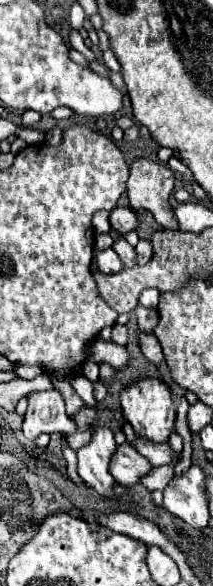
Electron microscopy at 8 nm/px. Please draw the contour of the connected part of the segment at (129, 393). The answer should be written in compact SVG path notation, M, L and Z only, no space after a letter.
M140 379L136 383L130 383L120 393L120 405L122 405L124 417L134 427L136 435L140 435L144 439L150 439L154 443L168 443L168 437L174 431L176 407L174 407L172 393L170 393L166 383L162 383L158 379Z

